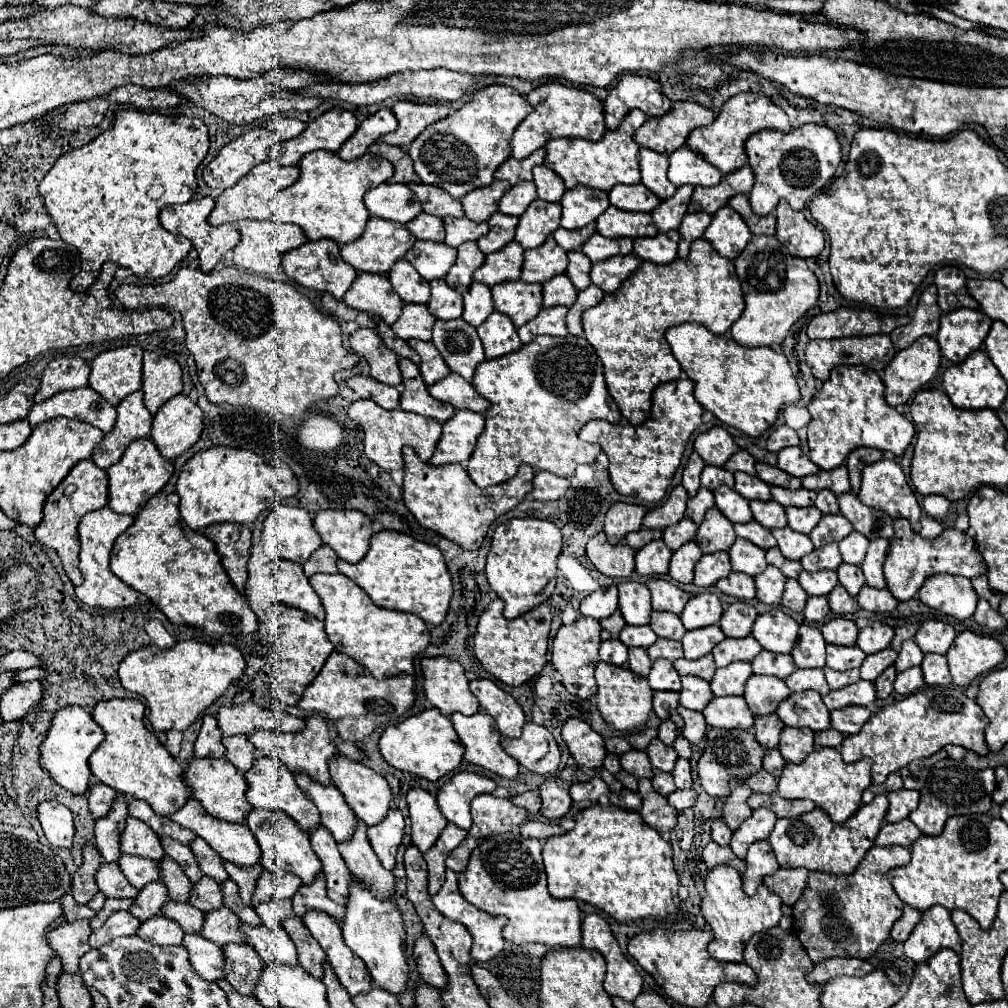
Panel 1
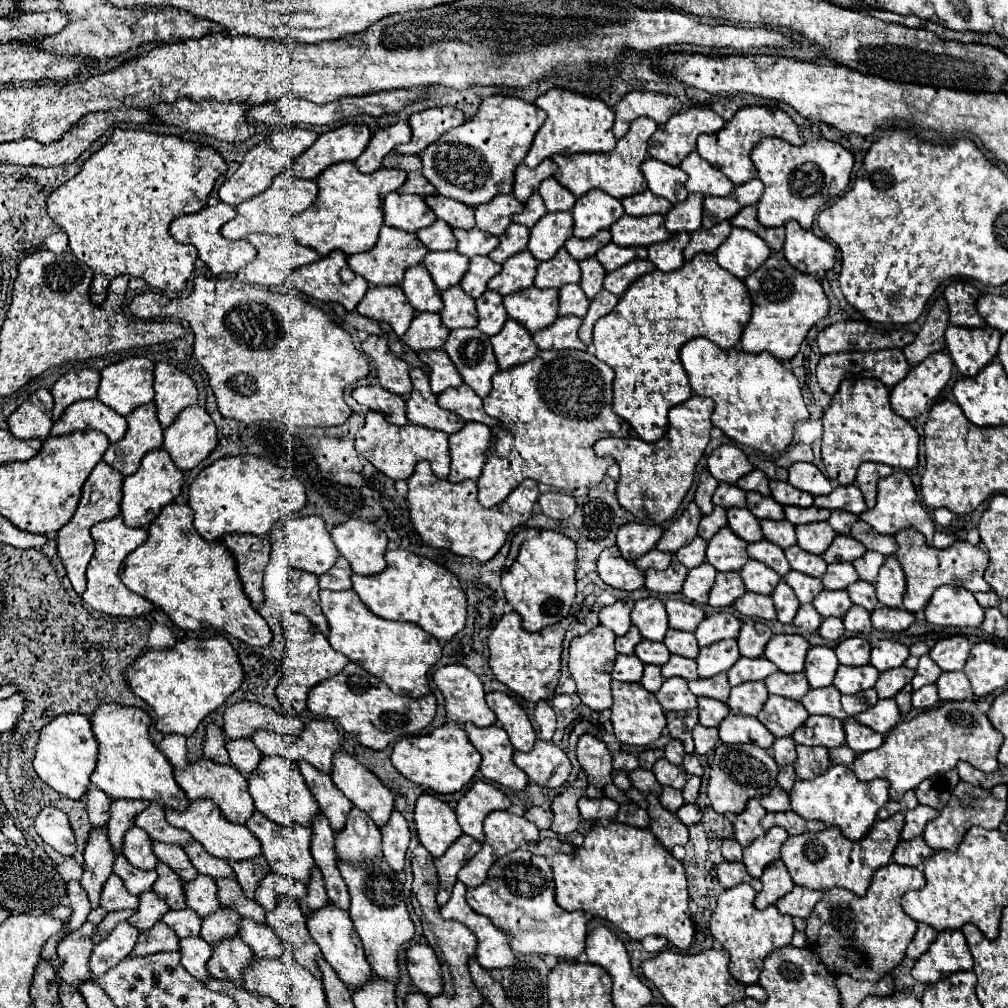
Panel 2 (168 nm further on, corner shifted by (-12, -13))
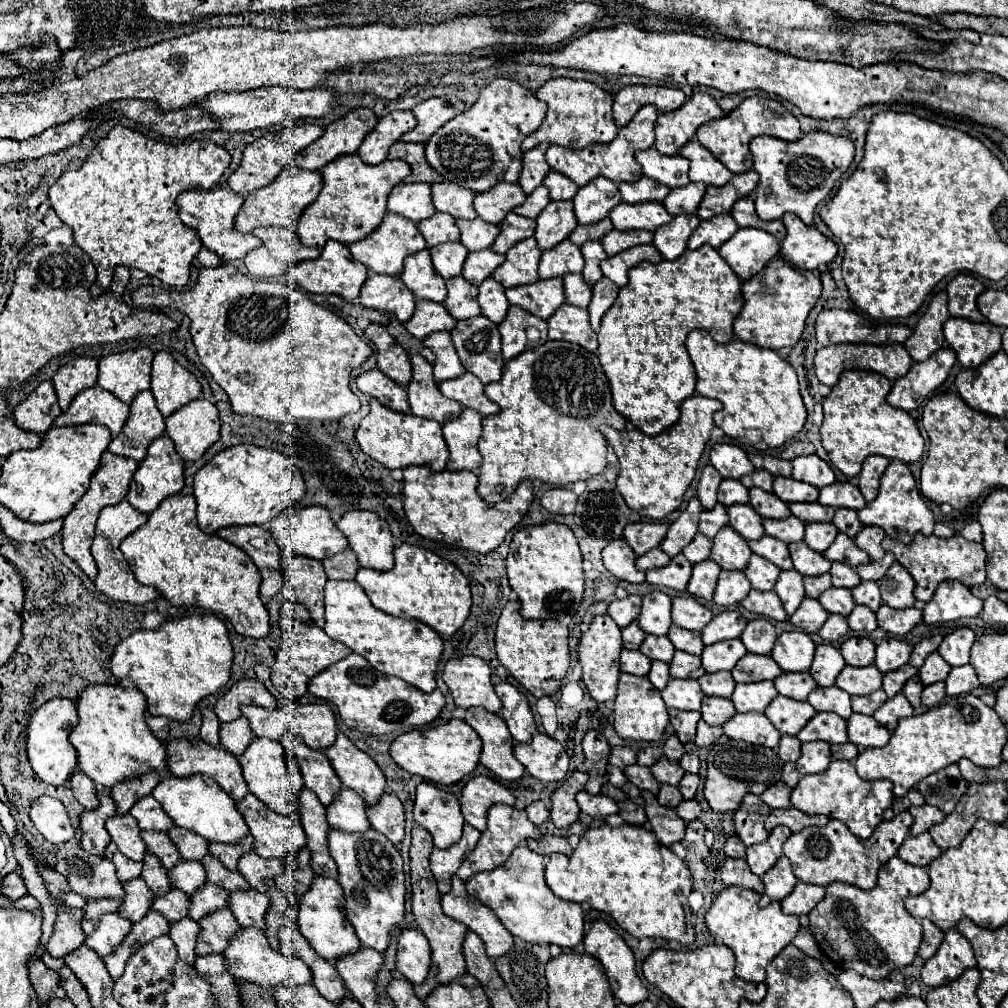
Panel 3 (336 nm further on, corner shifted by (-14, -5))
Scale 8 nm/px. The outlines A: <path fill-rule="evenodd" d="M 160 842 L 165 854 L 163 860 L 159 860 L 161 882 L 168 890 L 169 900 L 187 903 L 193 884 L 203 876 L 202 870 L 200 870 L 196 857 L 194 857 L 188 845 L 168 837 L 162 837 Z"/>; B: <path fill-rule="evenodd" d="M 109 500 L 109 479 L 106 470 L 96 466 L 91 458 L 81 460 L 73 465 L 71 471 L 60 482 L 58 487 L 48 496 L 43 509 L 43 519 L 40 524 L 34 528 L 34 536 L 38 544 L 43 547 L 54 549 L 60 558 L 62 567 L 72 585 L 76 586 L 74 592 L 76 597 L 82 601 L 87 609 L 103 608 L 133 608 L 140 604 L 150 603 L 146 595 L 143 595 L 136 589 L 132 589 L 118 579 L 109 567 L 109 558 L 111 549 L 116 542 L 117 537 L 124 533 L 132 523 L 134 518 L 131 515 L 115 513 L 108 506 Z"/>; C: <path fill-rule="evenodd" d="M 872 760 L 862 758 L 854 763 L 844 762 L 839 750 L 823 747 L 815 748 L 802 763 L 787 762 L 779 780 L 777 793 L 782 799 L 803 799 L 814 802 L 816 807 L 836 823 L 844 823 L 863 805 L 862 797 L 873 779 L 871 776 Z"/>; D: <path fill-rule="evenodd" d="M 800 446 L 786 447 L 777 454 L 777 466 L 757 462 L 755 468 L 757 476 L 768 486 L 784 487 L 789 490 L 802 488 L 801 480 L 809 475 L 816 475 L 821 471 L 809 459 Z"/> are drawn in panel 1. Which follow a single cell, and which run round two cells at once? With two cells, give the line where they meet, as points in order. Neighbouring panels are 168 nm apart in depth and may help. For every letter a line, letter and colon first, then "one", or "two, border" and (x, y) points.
A: two, border (165, 854), (179, 866), (192, 884)
B: two, border (107, 506), (86, 512), (77, 522), (78, 567), (82, 580), (76, 586)
C: one
D: two, border (777, 466), (789, 474), (801, 479)

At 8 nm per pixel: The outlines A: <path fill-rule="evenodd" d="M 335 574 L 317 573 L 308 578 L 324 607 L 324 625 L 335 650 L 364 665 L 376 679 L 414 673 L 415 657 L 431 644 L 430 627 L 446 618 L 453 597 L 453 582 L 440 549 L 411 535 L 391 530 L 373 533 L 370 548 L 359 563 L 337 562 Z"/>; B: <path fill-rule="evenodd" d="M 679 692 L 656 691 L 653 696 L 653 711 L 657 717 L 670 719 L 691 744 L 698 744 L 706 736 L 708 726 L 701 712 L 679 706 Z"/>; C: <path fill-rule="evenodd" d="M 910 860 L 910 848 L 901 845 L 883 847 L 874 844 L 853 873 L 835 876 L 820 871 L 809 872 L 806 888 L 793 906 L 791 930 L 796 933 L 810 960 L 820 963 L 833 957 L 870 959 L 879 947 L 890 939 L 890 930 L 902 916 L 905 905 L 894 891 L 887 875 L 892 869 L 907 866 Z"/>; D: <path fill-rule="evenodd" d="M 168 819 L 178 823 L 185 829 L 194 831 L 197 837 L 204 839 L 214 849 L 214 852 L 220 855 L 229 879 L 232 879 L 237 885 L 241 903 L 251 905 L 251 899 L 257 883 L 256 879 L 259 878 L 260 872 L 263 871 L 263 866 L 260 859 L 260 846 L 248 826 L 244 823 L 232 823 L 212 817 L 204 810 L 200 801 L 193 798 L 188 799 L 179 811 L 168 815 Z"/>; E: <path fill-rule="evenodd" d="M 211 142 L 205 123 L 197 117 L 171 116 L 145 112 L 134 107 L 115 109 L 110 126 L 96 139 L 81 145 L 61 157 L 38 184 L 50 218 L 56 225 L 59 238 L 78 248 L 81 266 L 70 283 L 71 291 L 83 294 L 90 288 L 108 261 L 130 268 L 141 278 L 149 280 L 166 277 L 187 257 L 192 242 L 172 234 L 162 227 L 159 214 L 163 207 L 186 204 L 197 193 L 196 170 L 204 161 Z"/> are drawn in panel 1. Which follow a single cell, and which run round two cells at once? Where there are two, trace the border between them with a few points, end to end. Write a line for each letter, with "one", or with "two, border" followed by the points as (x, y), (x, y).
A: two, border (338, 572), (353, 580), (375, 604), (393, 610), (412, 612), (430, 626)
B: two, border (679, 706), (676, 710), (682, 719), (683, 728), (681, 732)
C: one
D: two, border (223, 862), (227, 860), (239, 866), (250, 866), (255, 862), (260, 862)
E: one

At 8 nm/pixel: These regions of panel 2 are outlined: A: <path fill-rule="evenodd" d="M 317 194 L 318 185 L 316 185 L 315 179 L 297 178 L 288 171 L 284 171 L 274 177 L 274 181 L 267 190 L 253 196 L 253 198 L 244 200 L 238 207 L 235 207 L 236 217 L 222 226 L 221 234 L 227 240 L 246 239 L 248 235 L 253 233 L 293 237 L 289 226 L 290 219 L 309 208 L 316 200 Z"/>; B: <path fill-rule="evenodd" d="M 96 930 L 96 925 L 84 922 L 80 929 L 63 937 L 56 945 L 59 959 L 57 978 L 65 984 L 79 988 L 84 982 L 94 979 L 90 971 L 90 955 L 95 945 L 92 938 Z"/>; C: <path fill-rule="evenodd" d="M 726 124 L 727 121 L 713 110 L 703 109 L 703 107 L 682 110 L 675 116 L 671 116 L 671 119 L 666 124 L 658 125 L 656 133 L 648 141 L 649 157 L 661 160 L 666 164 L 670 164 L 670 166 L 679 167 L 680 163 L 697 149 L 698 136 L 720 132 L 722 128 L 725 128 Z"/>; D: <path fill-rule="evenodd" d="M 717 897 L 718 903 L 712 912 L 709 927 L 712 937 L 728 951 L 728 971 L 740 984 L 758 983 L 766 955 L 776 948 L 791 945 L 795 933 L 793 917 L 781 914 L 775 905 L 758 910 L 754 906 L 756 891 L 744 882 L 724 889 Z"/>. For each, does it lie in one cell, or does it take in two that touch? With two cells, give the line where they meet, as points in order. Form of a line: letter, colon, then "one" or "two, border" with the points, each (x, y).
A: one
B: one
C: one
D: one

